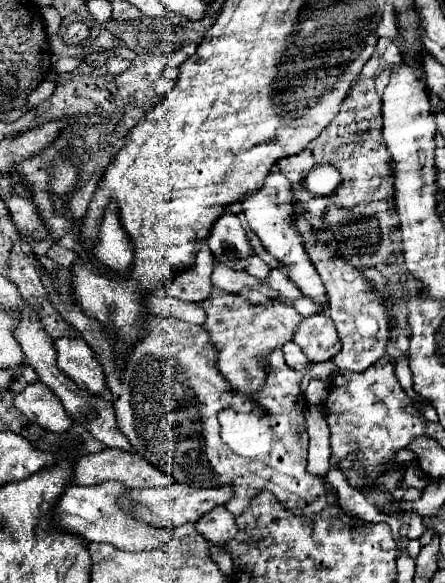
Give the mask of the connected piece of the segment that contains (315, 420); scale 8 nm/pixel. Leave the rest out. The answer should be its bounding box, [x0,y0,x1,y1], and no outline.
[304,404,334,490]

